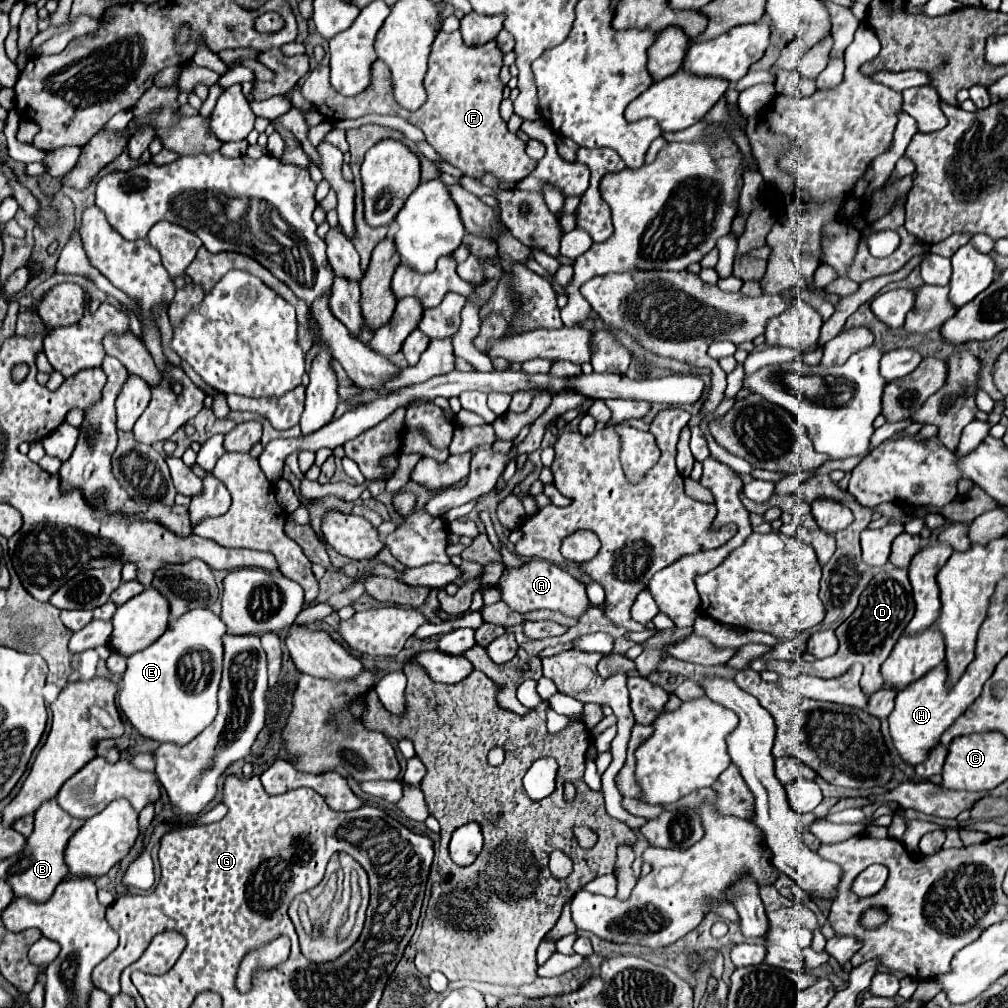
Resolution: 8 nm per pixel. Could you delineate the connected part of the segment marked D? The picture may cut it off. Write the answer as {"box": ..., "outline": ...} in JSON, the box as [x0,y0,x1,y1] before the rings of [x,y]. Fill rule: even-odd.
{"box":[800,568,914,696],"outline":[[[906,568],[882,570],[872,578],[868,588],[862,592],[860,604],[854,610],[854,614],[836,628],[836,636],[840,642],[838,652],[824,660],[800,662],[800,668],[802,668],[800,672],[818,676],[818,678],[838,678],[846,674],[852,664],[860,662],[864,666],[860,686],[862,686],[862,692],[870,696],[884,686],[884,680],[880,676],[880,666],[890,656],[894,644],[898,642],[902,630],[908,626],[912,616],[914,616],[914,600],[912,600],[912,586],[908,582],[908,570]]]}

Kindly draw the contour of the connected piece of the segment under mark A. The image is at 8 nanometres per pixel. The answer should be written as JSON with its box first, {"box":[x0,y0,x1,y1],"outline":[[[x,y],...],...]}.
{"box":[500,560,590,614],"outline":[[[530,560],[518,568],[503,571],[500,581],[501,599],[518,612],[524,610],[556,610],[562,614],[584,614],[590,606],[586,596],[586,586],[562,570],[556,564],[548,564],[546,560]]]}

